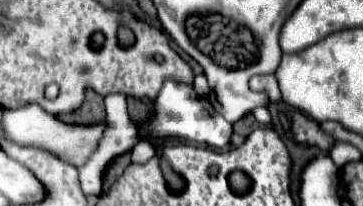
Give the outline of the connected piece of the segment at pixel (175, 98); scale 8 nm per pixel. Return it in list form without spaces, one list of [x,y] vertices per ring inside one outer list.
[[[166,80],[166,84],[162,86],[152,110],[152,118],[150,122],[146,122],[144,128],[150,132],[156,132],[158,136],[178,136],[178,138],[208,144],[214,148],[224,148],[232,136],[232,124],[226,122],[206,98],[198,96],[192,86],[180,84],[174,80]]]

